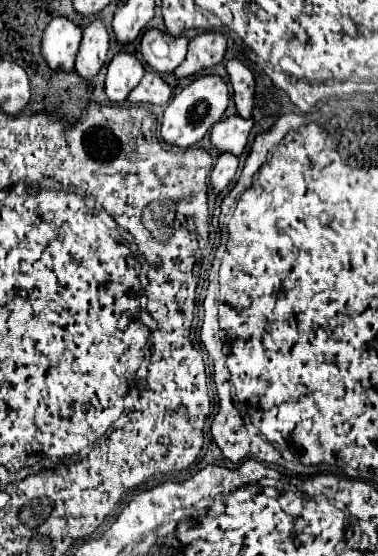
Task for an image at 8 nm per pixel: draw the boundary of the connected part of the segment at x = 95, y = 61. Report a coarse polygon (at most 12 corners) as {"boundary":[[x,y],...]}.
{"boundary":[[91,21],[75,59],[75,71],[91,79],[107,61],[109,31]]}

